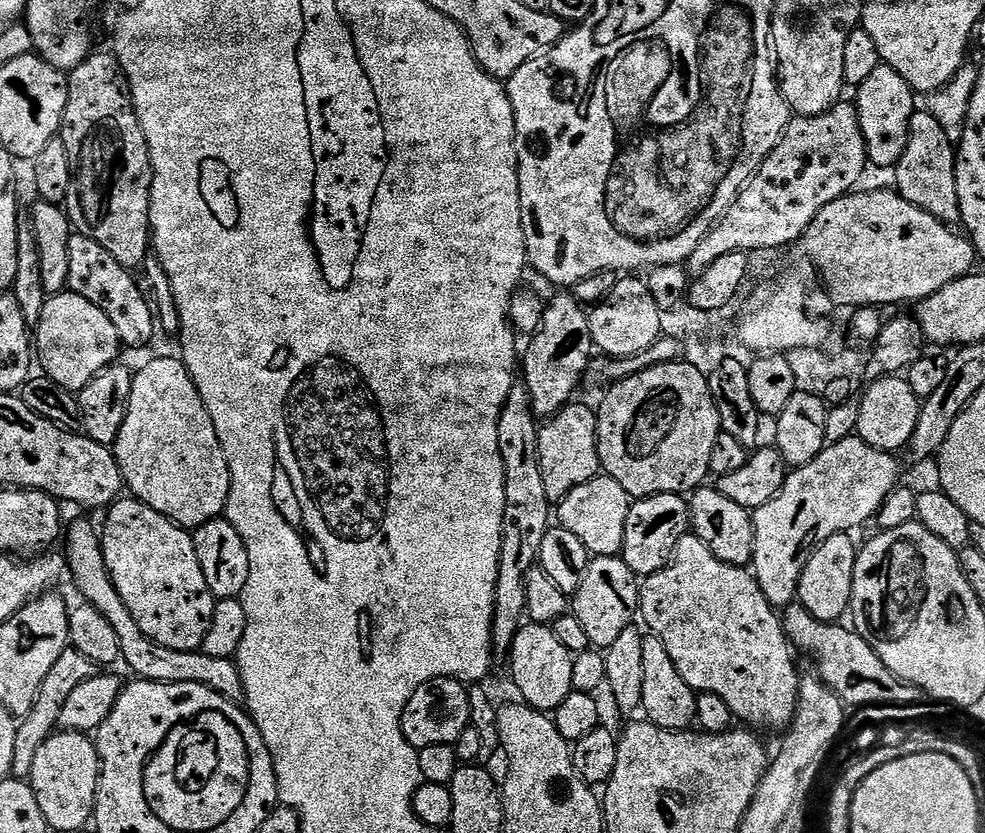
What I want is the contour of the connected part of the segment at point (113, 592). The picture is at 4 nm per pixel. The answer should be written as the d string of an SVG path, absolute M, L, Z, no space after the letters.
M76 520L72 525L67 525L66 539L63 541L64 549L62 555L66 561L67 571L70 573L70 580L76 583L76 588L80 591L79 599L85 604L94 606L106 622L110 622L110 627L118 637L120 647L120 660L128 663L128 668L133 673L133 677L142 680L153 680L159 684L181 684L182 682L194 682L222 694L227 700L237 702L244 700L244 687L240 671L236 669L235 659L210 658L202 650L195 652L179 652L170 650L142 634L142 629L138 622L134 622L134 614L122 602L122 594L118 594L118 586L110 578L106 570L106 558L100 545L102 536L88 520Z

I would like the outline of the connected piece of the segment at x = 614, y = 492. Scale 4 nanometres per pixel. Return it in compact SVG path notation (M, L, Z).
M598 475L590 482L570 490L564 500L559 501L559 527L570 530L581 540L582 546L593 557L620 556L624 550L624 535L626 534L626 518L630 507L630 497L614 478Z

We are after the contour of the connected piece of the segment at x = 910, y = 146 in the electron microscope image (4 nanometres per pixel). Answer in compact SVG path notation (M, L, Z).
M917 110L910 118L906 150L894 169L895 191L906 198L906 202L926 210L926 214L934 214L934 218L944 224L953 226L960 224L960 207L956 193L956 149L957 145L946 138L946 130L942 130L938 118L934 118L926 110Z

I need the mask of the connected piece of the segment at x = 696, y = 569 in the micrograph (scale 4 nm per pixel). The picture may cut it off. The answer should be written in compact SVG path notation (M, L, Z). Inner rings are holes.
M696 535L684 536L674 550L672 561L665 568L658 570L641 583L638 612L642 620L644 616L645 622L648 623L647 631L651 635L658 637L662 642L662 646L666 646L666 654L670 654L670 662L674 662L674 666L678 666L678 674L682 674L682 678L691 686L693 692L697 694L709 692L718 698L722 698L722 702L726 702L726 706L730 706L733 717L739 723L740 720L744 723L741 725L751 726L756 730L761 730L760 728L780 728L779 730L784 730L791 725L796 716L796 703L800 697L800 677L802 672L801 669L796 669L795 658L797 659L797 657L794 655L792 645L788 643L788 635L784 632L783 619L778 615L777 609L773 608L772 603L766 598L766 594L762 594L755 575L747 567L739 568L733 564L722 562L718 558L714 558L714 554L710 554L710 546L706 546L706 542L699 540Z

